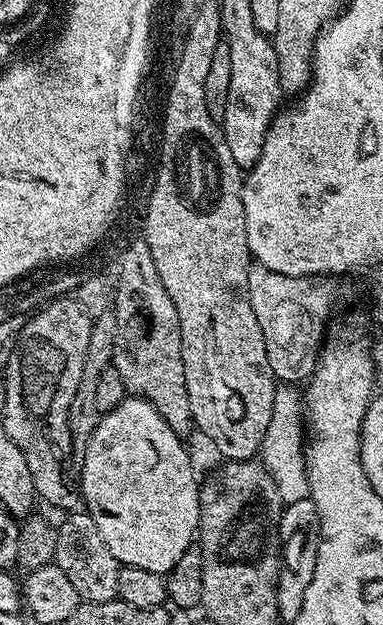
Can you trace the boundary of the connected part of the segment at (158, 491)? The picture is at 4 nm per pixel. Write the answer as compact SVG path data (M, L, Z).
M128 396L119 406L112 408L112 412L99 417L96 432L92 432L92 440L88 440L86 451L80 456L80 462L82 462L80 498L84 503L85 513L90 514L92 520L96 520L96 528L100 528L100 536L104 536L104 544L108 544L108 552L112 552L112 556L116 556L118 563L123 566L148 568L148 572L156 572L165 576L170 573L176 560L180 560L180 556L184 556L184 552L188 552L188 548L195 545L198 521L200 520L200 500L198 499L200 481L198 482L197 476L194 475L190 454L182 447L182 442L183 439L180 435L172 432L172 428L168 428L168 424L164 424L164 416L160 416L160 412L156 412L156 408L152 408L152 404L148 404L142 398Z

